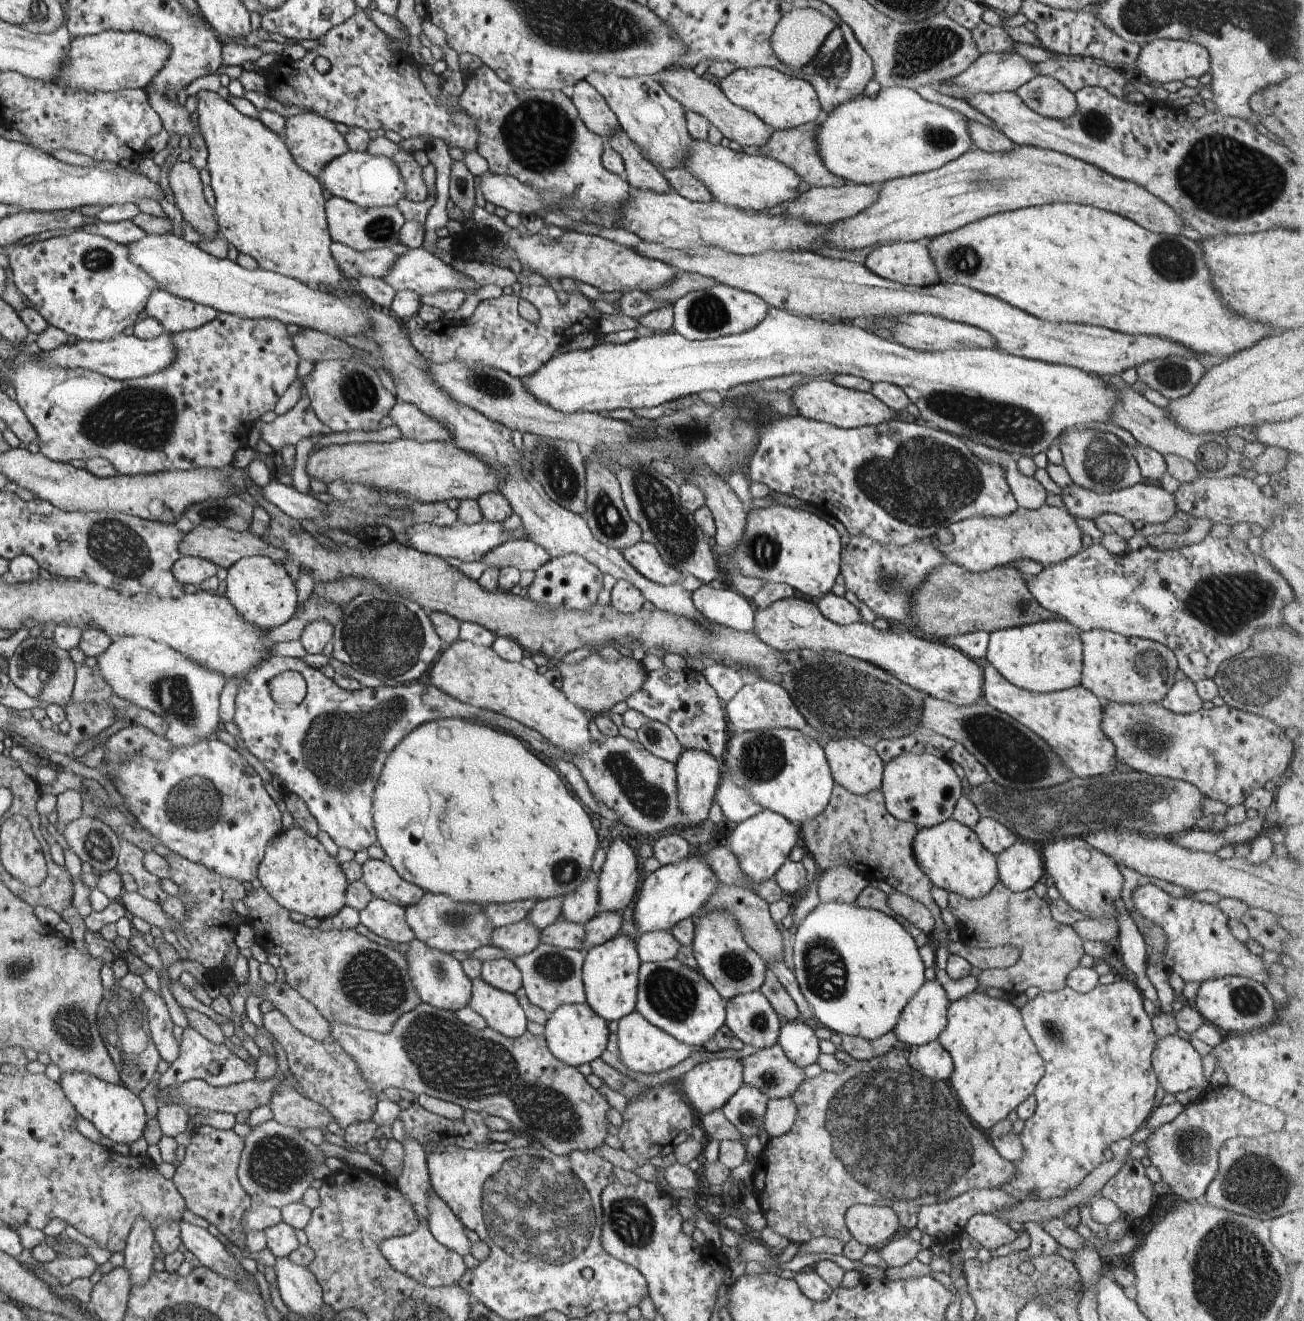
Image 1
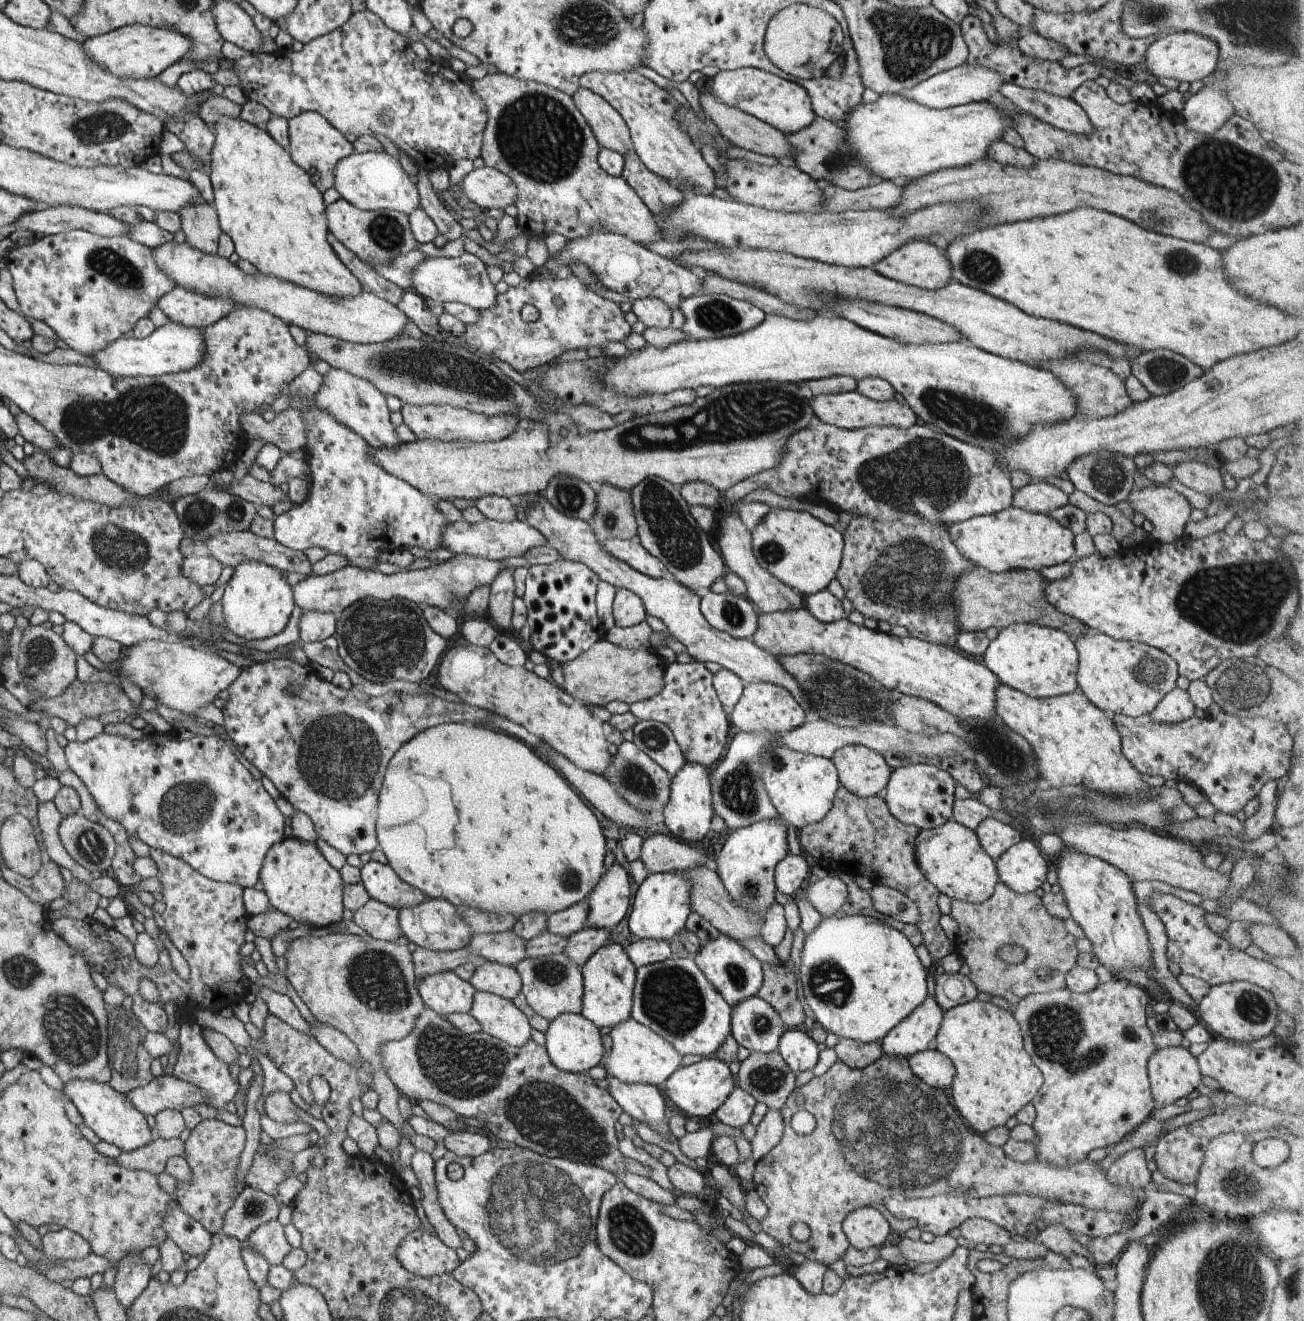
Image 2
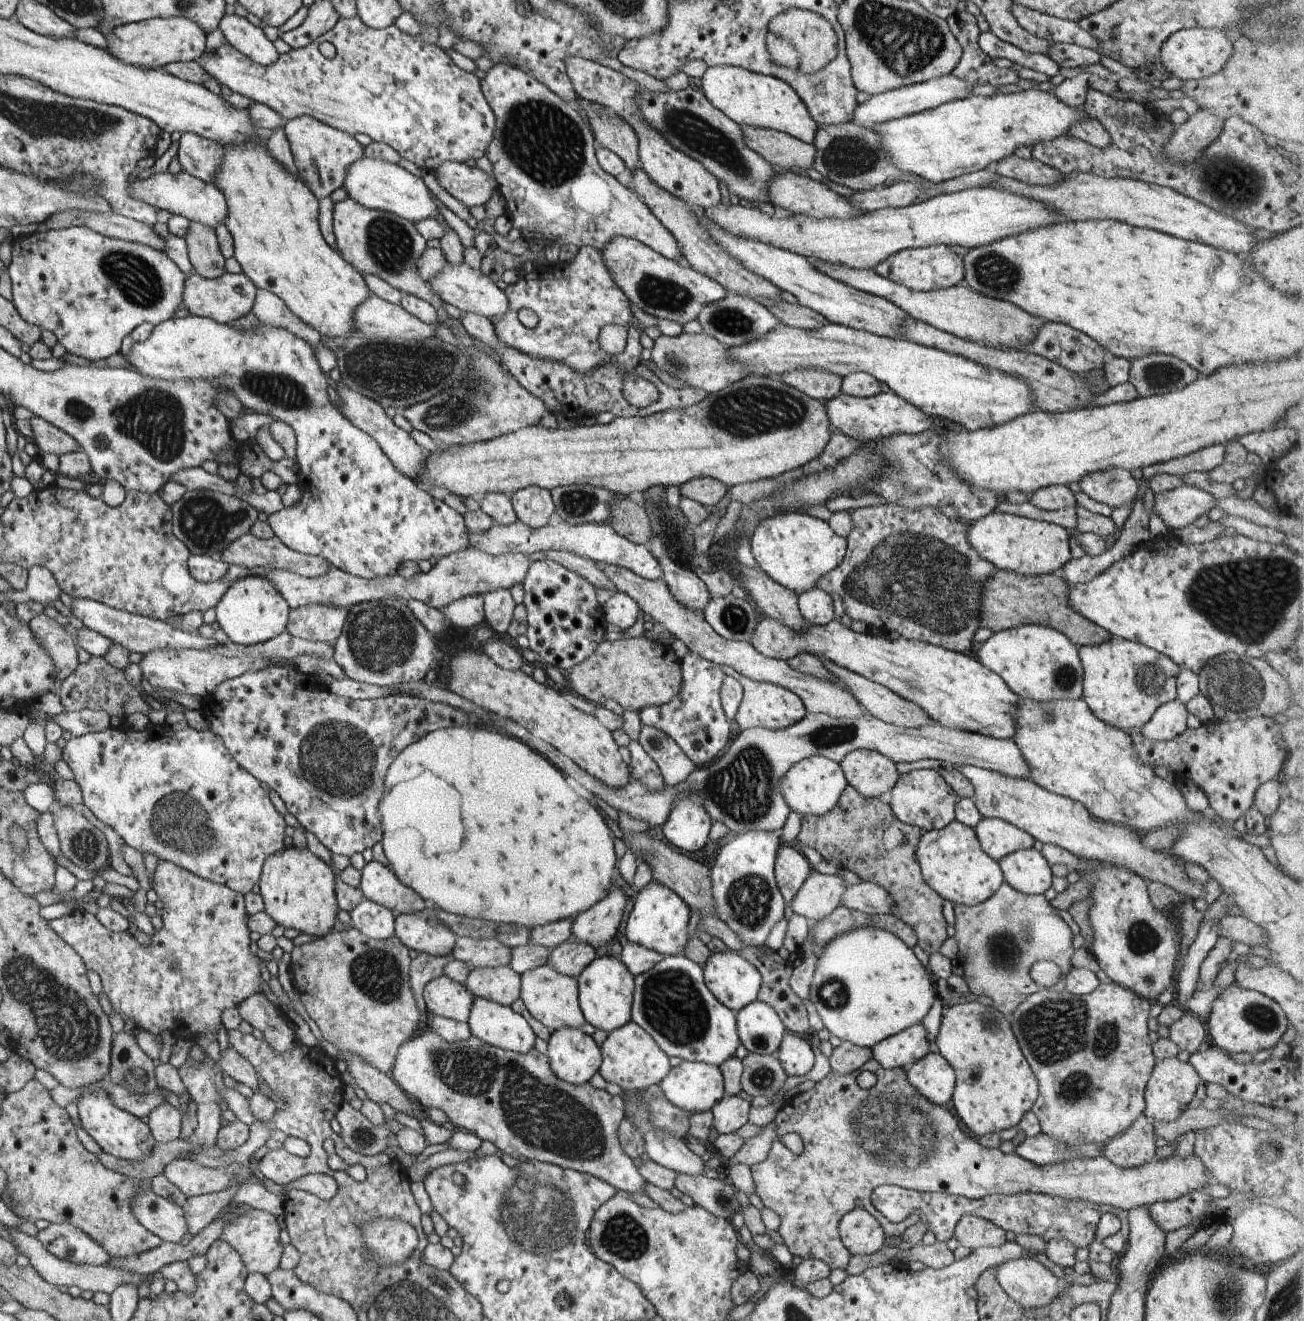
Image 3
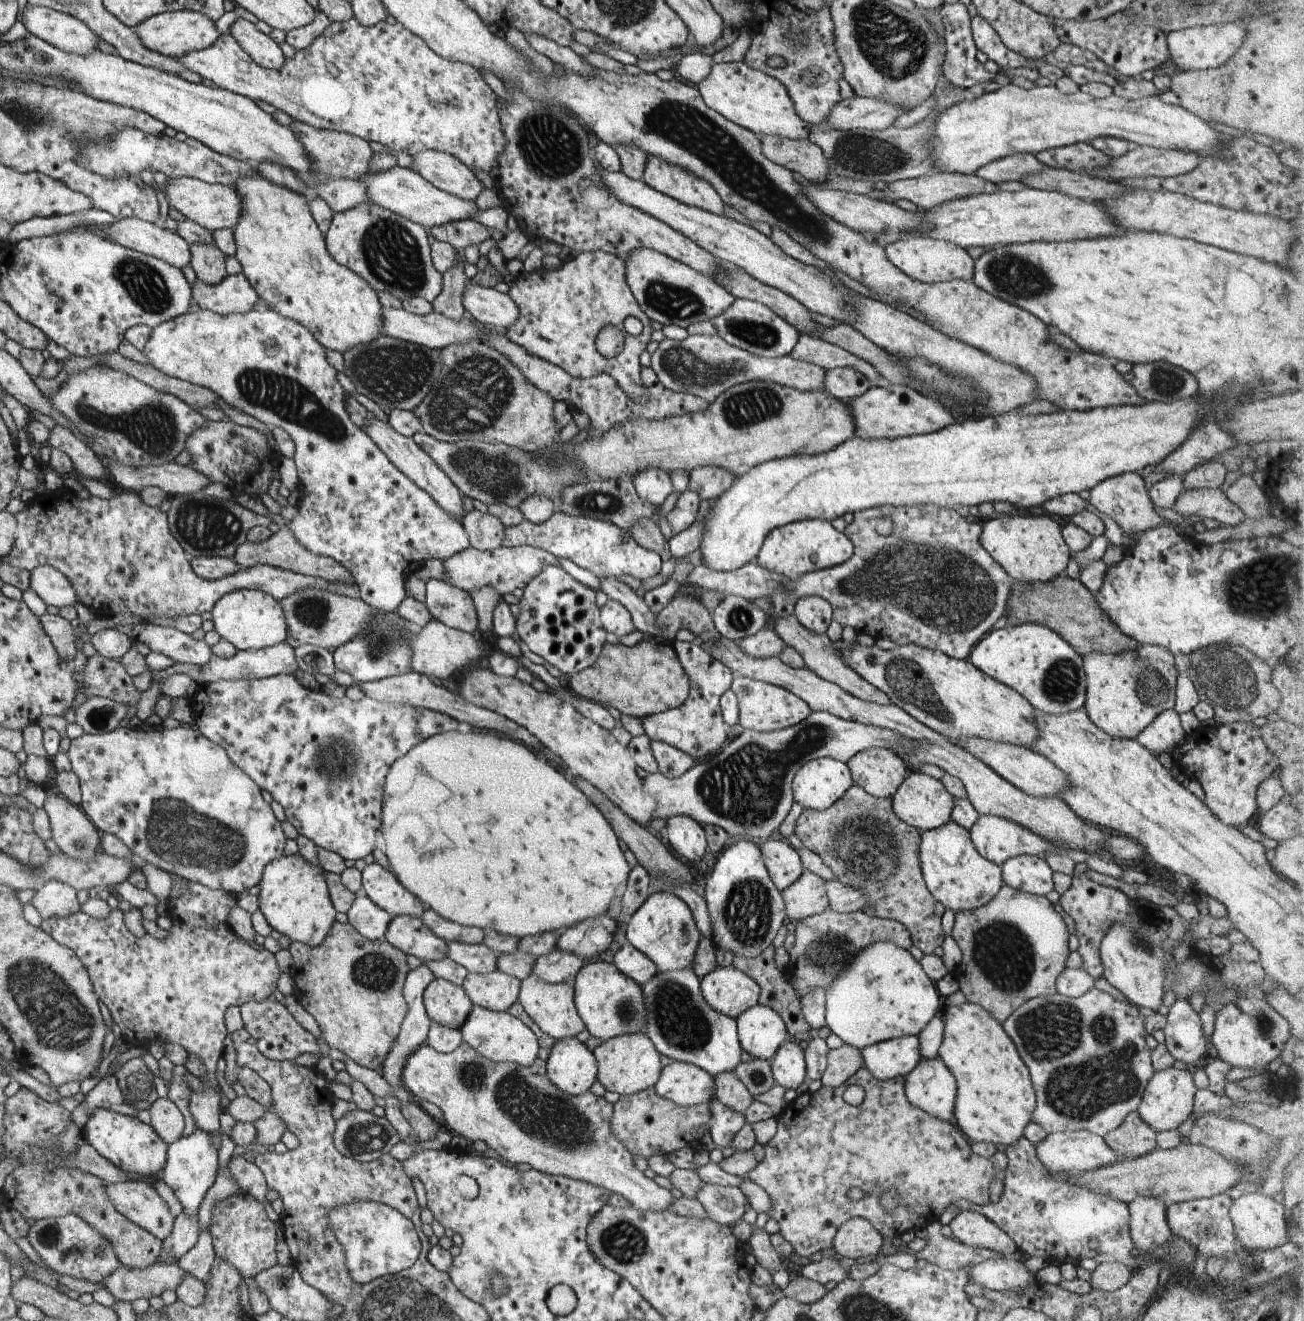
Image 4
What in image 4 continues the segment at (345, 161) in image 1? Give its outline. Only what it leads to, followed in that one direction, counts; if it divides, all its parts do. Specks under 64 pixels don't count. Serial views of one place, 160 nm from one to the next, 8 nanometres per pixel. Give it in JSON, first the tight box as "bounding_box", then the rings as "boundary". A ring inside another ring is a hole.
{"bounding_box":[362,165,479,229],"boundary":[[[394,165],[390,170],[373,173],[369,171],[362,178],[367,198],[375,205],[393,211],[412,222],[429,229],[449,222],[473,218],[479,211],[475,201],[465,201],[446,191],[440,190],[420,173]]]}

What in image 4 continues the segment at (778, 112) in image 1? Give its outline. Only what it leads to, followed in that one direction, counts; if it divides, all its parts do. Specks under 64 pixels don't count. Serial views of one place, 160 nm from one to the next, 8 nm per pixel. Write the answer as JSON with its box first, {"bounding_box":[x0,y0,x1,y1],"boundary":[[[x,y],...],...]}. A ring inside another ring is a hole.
{"bounding_box":[698,61,810,140],"boundary":[[[744,61],[714,63],[710,74],[699,82],[698,90],[712,110],[759,137],[778,135],[794,140],[809,138],[810,124],[798,116],[786,87],[777,78],[750,68]]]}

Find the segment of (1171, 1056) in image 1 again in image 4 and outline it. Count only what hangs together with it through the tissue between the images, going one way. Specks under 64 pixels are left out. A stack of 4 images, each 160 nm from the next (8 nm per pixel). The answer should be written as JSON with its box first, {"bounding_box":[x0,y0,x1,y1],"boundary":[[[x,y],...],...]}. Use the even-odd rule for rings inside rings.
{"bounding_box":[1137,1065,1196,1132],"boundary":[[[1173,1065],[1166,1067],[1155,1071],[1154,1076],[1150,1078],[1150,1082],[1145,1086],[1137,1111],[1144,1122],[1147,1122],[1156,1132],[1177,1129],[1192,1114],[1196,1091],[1194,1069],[1179,1070]]]}

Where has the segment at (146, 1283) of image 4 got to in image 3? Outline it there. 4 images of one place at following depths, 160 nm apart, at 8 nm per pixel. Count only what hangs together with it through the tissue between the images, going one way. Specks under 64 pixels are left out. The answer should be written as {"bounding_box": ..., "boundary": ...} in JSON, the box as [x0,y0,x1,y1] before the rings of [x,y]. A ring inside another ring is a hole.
{"bounding_box":[8,1228,148,1294],"boundary":[[[8,1228],[8,1234],[12,1236],[14,1244],[18,1246],[20,1254],[28,1257],[30,1265],[32,1265],[39,1275],[46,1282],[53,1283],[56,1287],[59,1286],[78,1286],[82,1290],[90,1290],[90,1292],[104,1291],[108,1294],[117,1288],[117,1286],[132,1283],[137,1288],[140,1287],[143,1277],[148,1275],[137,1275],[136,1273],[119,1269],[116,1267],[108,1267],[106,1265],[83,1265],[62,1260],[55,1254],[52,1254],[46,1246],[44,1246],[38,1237],[31,1237],[25,1232],[19,1231],[18,1229]]]}

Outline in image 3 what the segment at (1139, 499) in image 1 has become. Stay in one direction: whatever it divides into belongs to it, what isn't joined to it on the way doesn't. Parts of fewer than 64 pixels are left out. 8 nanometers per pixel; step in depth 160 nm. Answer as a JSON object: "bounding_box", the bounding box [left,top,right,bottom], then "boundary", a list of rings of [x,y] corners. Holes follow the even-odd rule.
{"bounding_box":[1153,483,1217,531],"boundary":[[[1185,483],[1154,495],[1153,508],[1169,531],[1192,524],[1199,516],[1217,506],[1216,499],[1210,493]]]}

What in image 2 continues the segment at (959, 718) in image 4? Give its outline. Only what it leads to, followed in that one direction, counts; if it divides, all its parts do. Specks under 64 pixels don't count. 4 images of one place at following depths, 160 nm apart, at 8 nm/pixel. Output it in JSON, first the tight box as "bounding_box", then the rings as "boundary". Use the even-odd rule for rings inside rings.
{"bounding_box":[752,607,999,718],"boundary":[[[800,607],[794,610],[778,611],[775,613],[760,613],[759,623],[752,640],[765,651],[776,656],[795,655],[800,653],[820,653],[828,658],[853,666],[875,678],[889,691],[902,695],[912,695],[923,698],[941,706],[953,715],[966,718],[996,718],[995,698],[999,678],[988,670],[988,667],[978,660],[972,660],[958,649],[948,645],[929,643],[916,637],[897,637],[877,629],[868,629],[864,625],[856,625],[847,618],[833,623],[819,621],[808,609]]]}

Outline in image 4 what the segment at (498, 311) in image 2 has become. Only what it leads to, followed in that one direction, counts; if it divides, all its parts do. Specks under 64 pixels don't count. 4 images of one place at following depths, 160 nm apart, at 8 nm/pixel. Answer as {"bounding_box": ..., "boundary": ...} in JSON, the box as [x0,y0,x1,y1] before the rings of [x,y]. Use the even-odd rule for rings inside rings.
{"bounding_box":[505,250,654,405],"boundary":[[[603,250],[586,251],[578,253],[572,260],[563,262],[556,270],[555,276],[521,272],[510,286],[510,298],[517,304],[519,315],[516,322],[512,323],[505,331],[505,335],[516,344],[519,344],[528,353],[540,359],[547,360],[560,368],[563,368],[570,376],[587,379],[602,373],[611,374],[620,388],[636,404],[643,405],[650,398],[649,388],[643,384],[641,379],[642,366],[640,365],[640,354],[645,350],[646,344],[650,342],[650,336],[654,330],[651,320],[642,312],[634,298],[628,283],[626,282],[626,269],[623,257],[607,253]],[[626,317],[640,318],[643,331],[638,336],[625,333],[624,320]],[[612,323],[625,333],[625,347],[618,356],[604,358],[597,349],[596,337],[603,326]]]}

